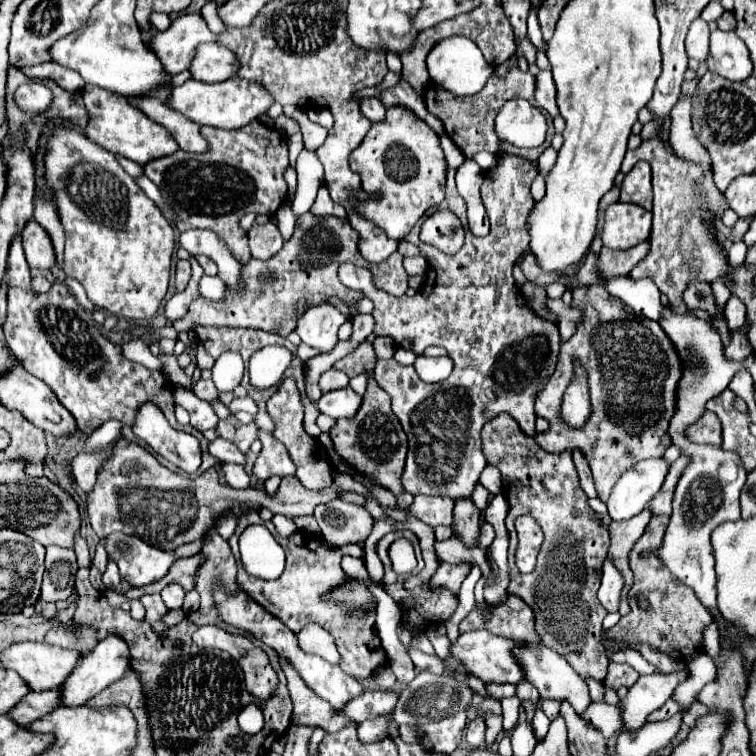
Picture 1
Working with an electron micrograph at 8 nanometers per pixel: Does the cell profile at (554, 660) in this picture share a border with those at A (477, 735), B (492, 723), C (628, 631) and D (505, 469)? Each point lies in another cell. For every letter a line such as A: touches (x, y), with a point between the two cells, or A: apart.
A: apart
B: apart
C: apart
D: touches (565, 659)

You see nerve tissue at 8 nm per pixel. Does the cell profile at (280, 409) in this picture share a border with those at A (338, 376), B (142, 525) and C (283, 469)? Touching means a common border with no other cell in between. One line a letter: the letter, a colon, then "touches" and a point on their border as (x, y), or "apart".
A: apart
B: touches (311, 489)
C: touches (280, 441)

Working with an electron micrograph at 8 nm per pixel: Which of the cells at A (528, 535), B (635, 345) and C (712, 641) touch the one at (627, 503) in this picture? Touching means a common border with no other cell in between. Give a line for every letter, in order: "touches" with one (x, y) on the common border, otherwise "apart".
A: apart
B: touches (633, 465)
C: apart

